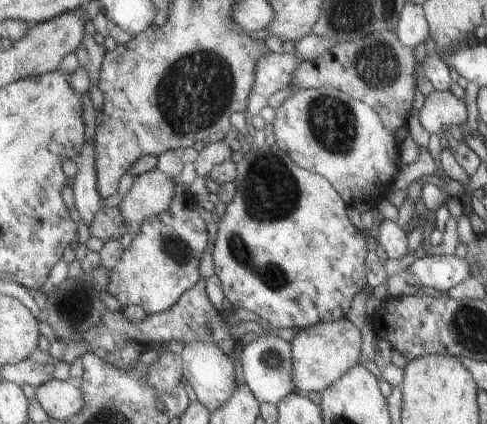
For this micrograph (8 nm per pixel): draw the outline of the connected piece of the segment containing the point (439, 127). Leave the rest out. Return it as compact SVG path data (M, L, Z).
M436 90L428 95L420 113L420 121L426 131L440 136L461 129L465 119L465 103L451 91Z

